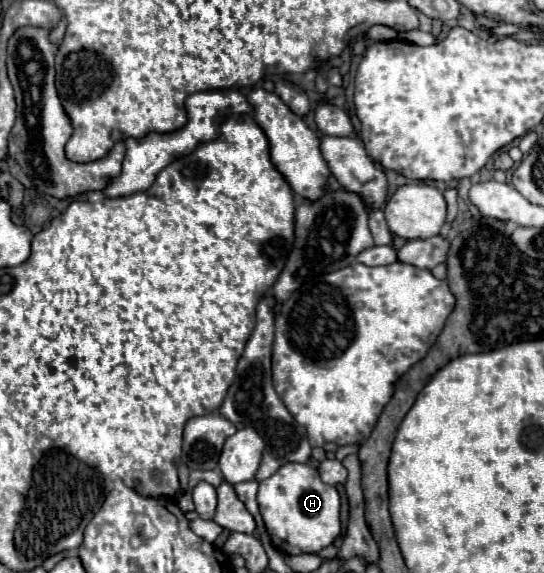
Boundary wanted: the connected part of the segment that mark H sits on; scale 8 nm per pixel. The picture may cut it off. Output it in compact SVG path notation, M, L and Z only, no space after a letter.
M289 463L283 465L275 475L271 475L269 479L259 483L259 491L257 491L257 503L259 503L259 511L263 515L265 521L265 529L273 541L273 545L283 551L285 555L301 555L301 553L317 553L323 547L331 545L335 541L335 537L341 534L340 521L340 496L337 489L333 485L325 485L319 479L317 469L309 467L309 465L301 465L301 463Z

